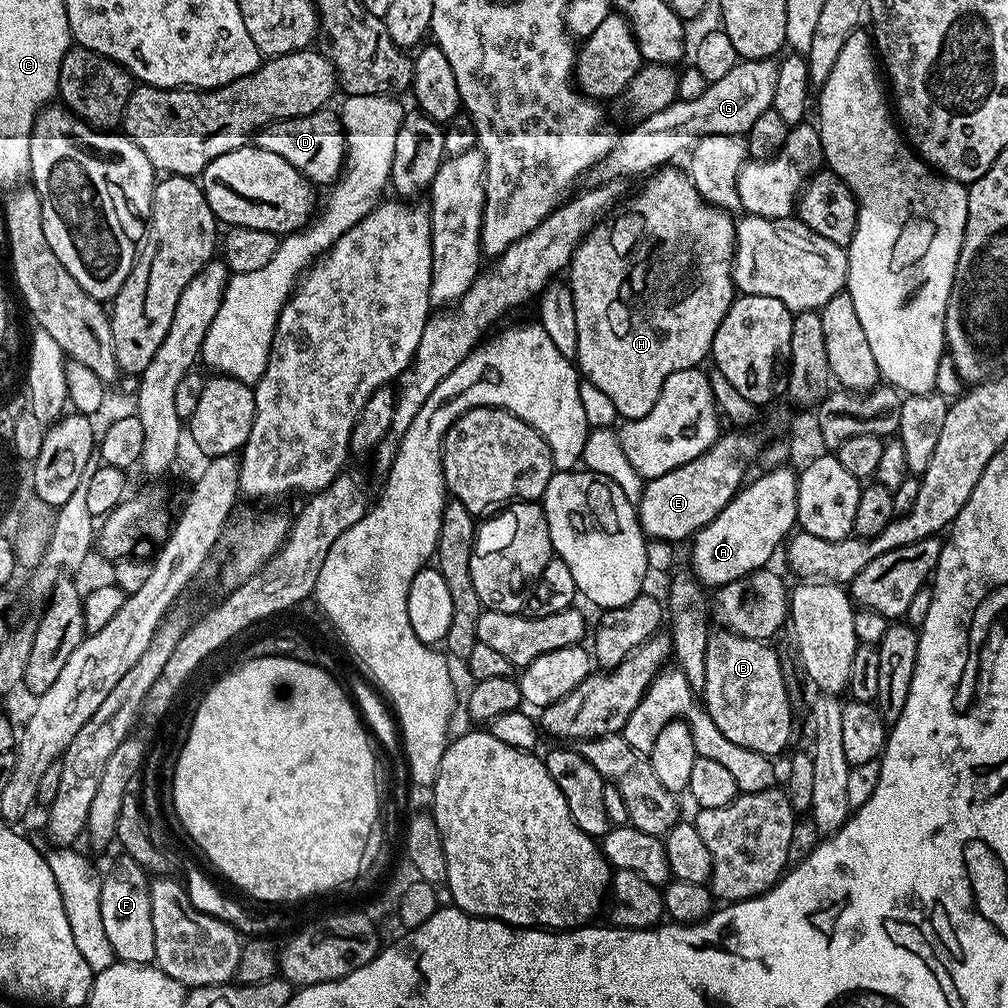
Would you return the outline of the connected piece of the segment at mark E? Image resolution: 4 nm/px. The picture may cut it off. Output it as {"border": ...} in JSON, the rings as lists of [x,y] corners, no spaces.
{"border":[[[748,430],[730,431],[717,436],[715,442],[698,458],[661,477],[649,479],[643,485],[640,501],[636,504],[636,515],[640,518],[640,528],[645,537],[653,541],[687,541],[711,520],[718,518],[718,514],[722,514],[726,505],[735,498],[749,475],[748,467],[757,463],[762,444]]]}

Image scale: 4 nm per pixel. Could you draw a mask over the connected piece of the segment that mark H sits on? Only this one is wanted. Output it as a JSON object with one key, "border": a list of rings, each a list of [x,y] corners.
{"border":[[[665,166],[651,173],[643,181],[644,189],[632,200],[632,208],[640,216],[616,216],[612,221],[609,219],[597,224],[576,247],[572,262],[566,269],[566,280],[574,298],[574,315],[578,321],[578,350],[575,363],[578,365],[579,375],[585,381],[588,379],[616,407],[617,414],[625,421],[640,419],[650,414],[650,410],[654,410],[654,402],[658,402],[658,394],[662,390],[664,380],[670,378],[670,374],[678,370],[700,368],[703,360],[709,359],[714,334],[718,334],[718,326],[722,326],[722,318],[726,318],[734,299],[732,255],[736,249],[736,220],[728,212],[705,201],[692,185],[688,172],[683,167],[676,167]]]}

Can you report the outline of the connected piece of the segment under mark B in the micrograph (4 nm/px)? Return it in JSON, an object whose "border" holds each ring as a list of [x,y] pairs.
{"border":[[[727,630],[713,631],[706,646],[706,682],[702,704],[710,718],[714,718],[714,726],[718,726],[730,742],[738,742],[738,746],[746,746],[746,750],[758,750],[758,754],[776,758],[792,736],[792,704],[788,701],[788,684],[784,681],[780,656],[772,646],[763,640],[742,638]]]}

